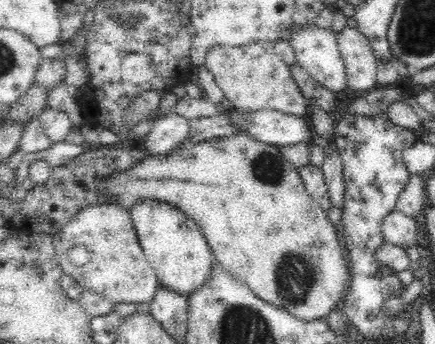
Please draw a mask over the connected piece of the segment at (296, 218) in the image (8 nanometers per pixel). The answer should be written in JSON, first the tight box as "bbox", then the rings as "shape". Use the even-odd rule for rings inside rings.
{"bbox":[98,132,351,322],"shape":[[[242,132],[232,136],[203,140],[190,148],[180,148],[168,156],[147,155],[140,162],[136,162],[130,170],[110,174],[108,180],[102,180],[98,184],[98,189],[106,197],[110,197],[110,202],[116,202],[127,209],[135,205],[139,200],[154,199],[174,205],[182,210],[182,212],[186,213],[186,216],[195,220],[200,228],[204,228],[202,232],[206,236],[207,245],[212,249],[216,263],[222,265],[222,268],[226,269],[231,276],[244,282],[261,300],[274,304],[301,320],[312,322],[314,320],[326,319],[328,314],[336,309],[338,301],[344,298],[344,292],[347,290],[351,276],[350,272],[348,272],[348,264],[344,261],[344,254],[342,254],[343,244],[341,239],[338,238],[337,226],[329,221],[327,211],[322,212],[312,196],[308,194],[305,184],[302,182],[299,169],[286,160],[286,157],[284,157],[276,145],[264,144],[254,140],[250,134]]]}

